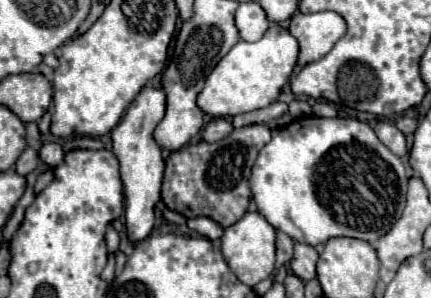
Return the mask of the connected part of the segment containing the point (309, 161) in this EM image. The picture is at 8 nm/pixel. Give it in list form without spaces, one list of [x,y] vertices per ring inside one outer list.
[[[303,117],[287,127],[273,131],[273,139],[259,151],[249,179],[259,213],[293,241],[319,245],[333,237],[357,237],[377,241],[401,217],[407,193],[407,173],[397,155],[393,155],[375,135],[375,131],[351,117]]]

